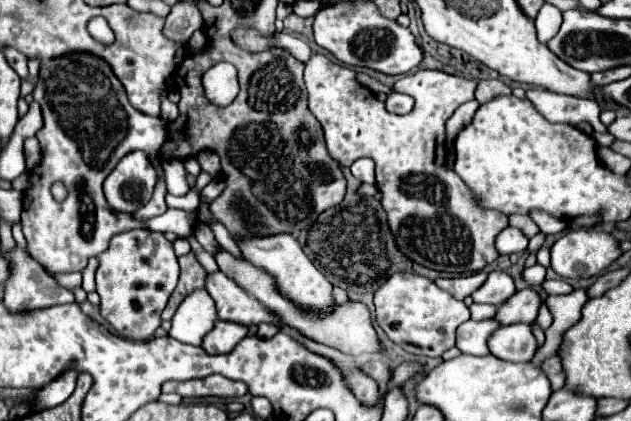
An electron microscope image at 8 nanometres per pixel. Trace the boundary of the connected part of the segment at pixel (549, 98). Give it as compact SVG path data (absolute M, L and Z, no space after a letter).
M541 87L529 89L527 99L551 123L579 125L581 121L589 121L595 131L607 133L607 127L599 121L601 109L595 105L595 101L577 99L577 97L569 97L569 95L559 95L559 93L553 93L553 91L545 91Z

